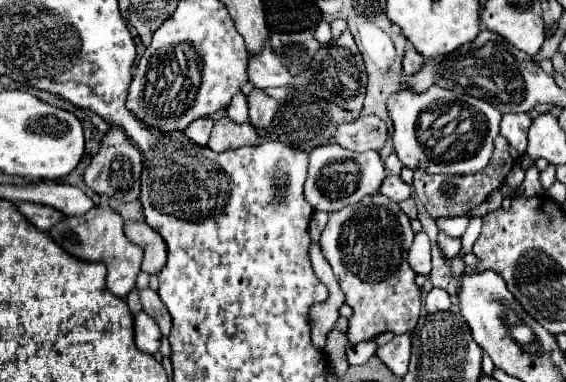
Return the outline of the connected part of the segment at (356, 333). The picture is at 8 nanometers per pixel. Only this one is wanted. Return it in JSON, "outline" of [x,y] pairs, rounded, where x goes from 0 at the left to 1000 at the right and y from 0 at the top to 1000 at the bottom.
{"outline":[[[678,508],[647,513],[636,534],[583,560],[565,649],[611,770],[611,796],[625,812],[615,853],[618,901],[661,890],[675,869],[714,874],[735,859],[746,754],[735,743],[739,717],[721,691],[728,623],[724,571]]]}

